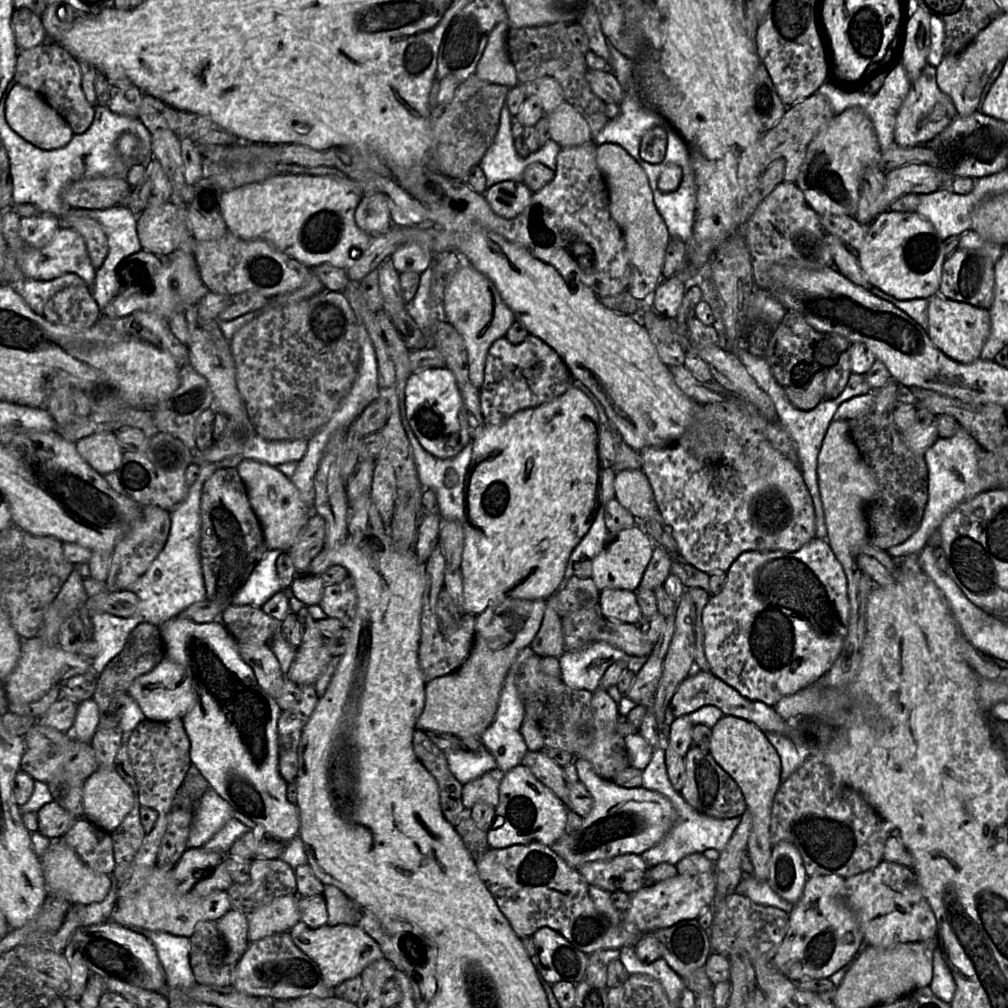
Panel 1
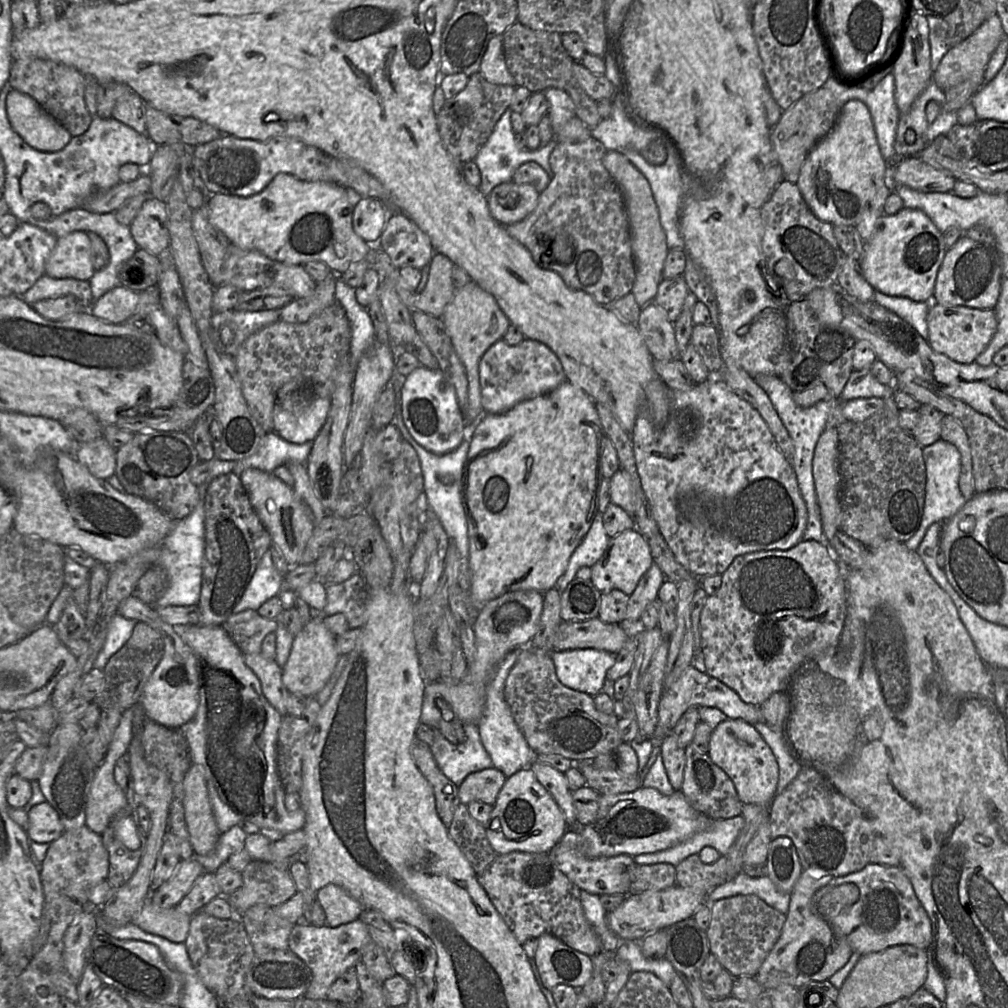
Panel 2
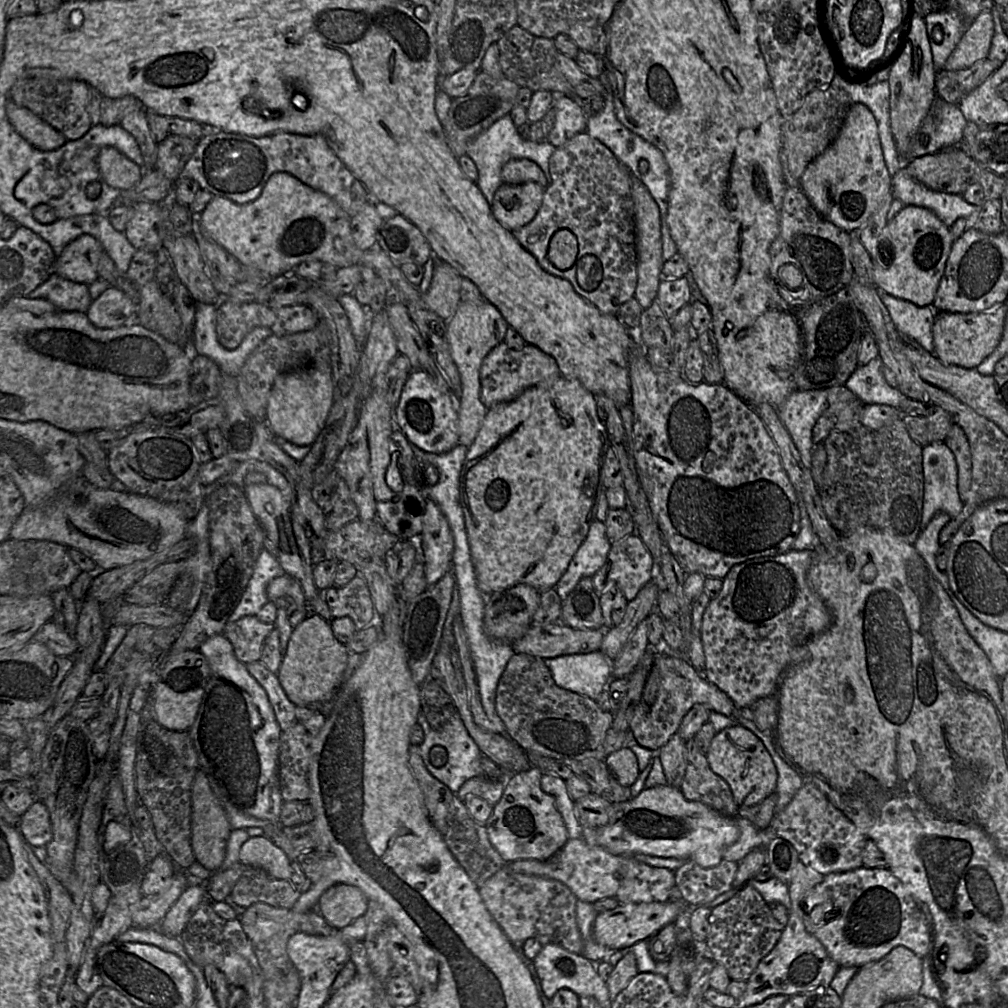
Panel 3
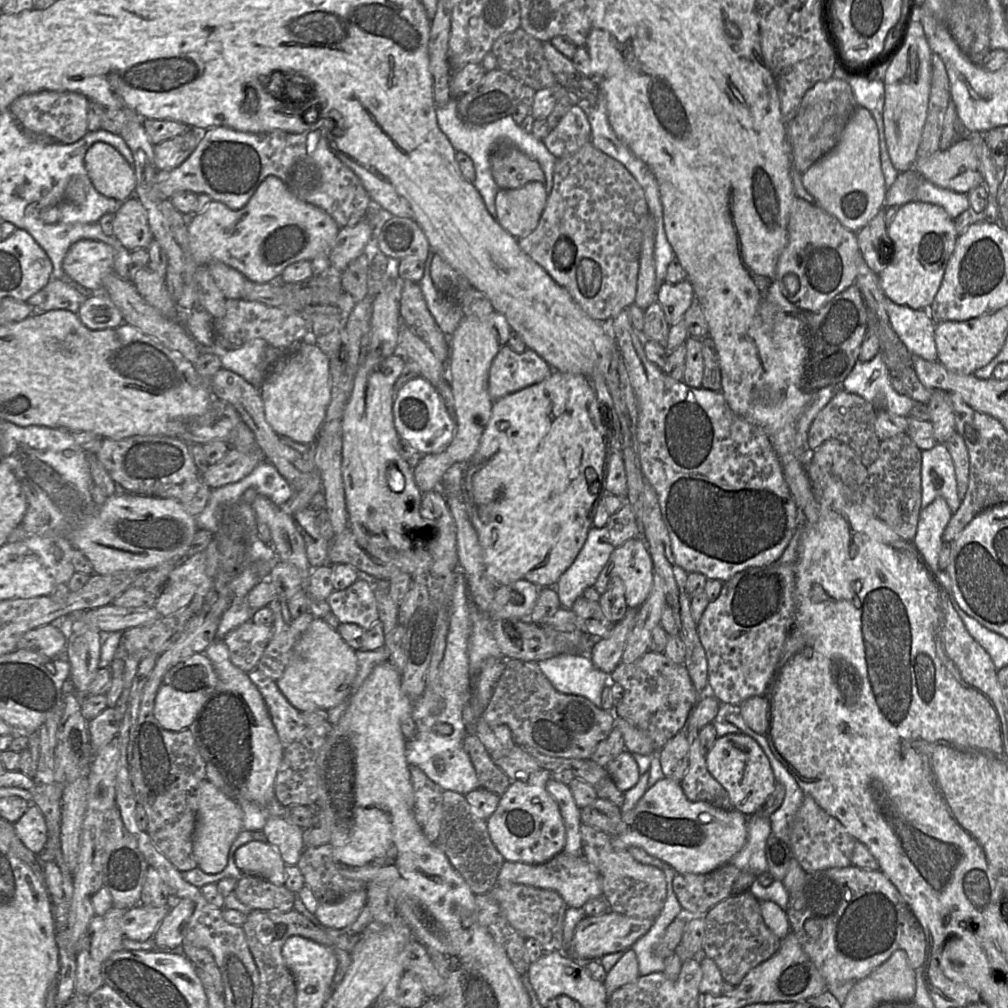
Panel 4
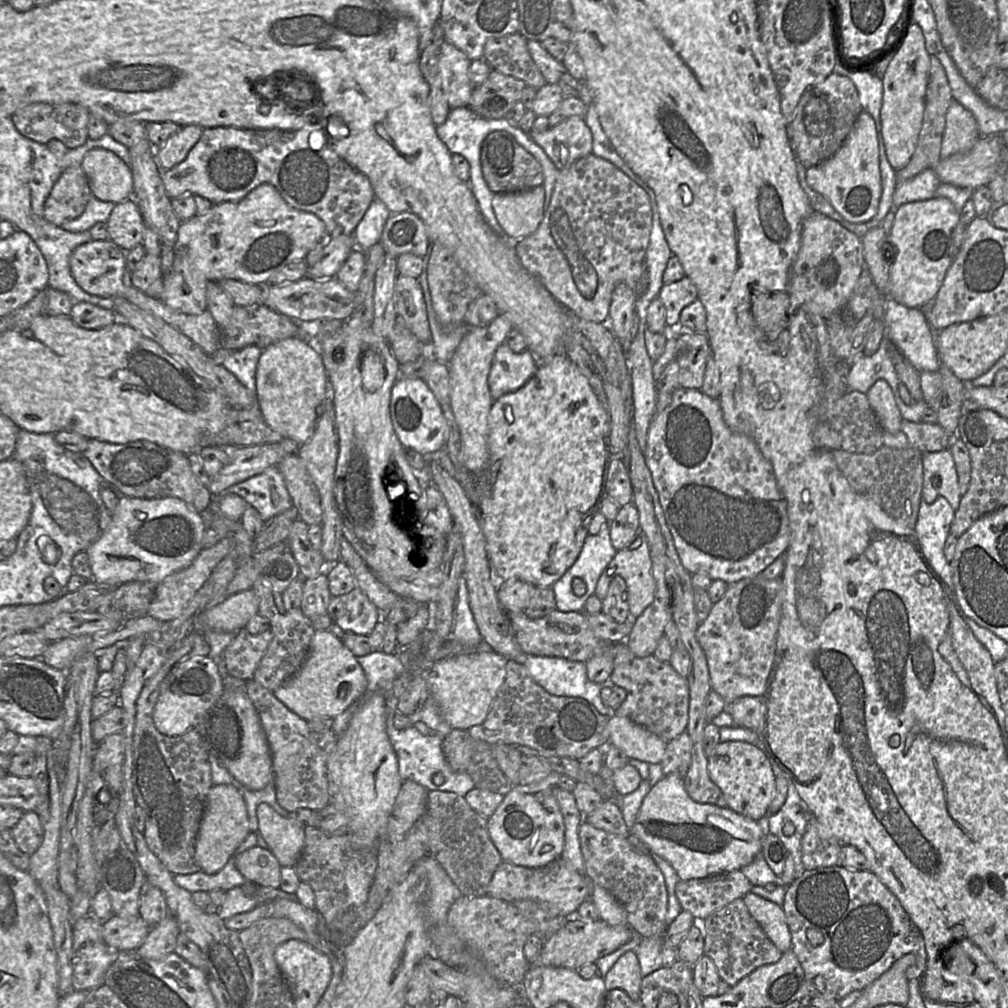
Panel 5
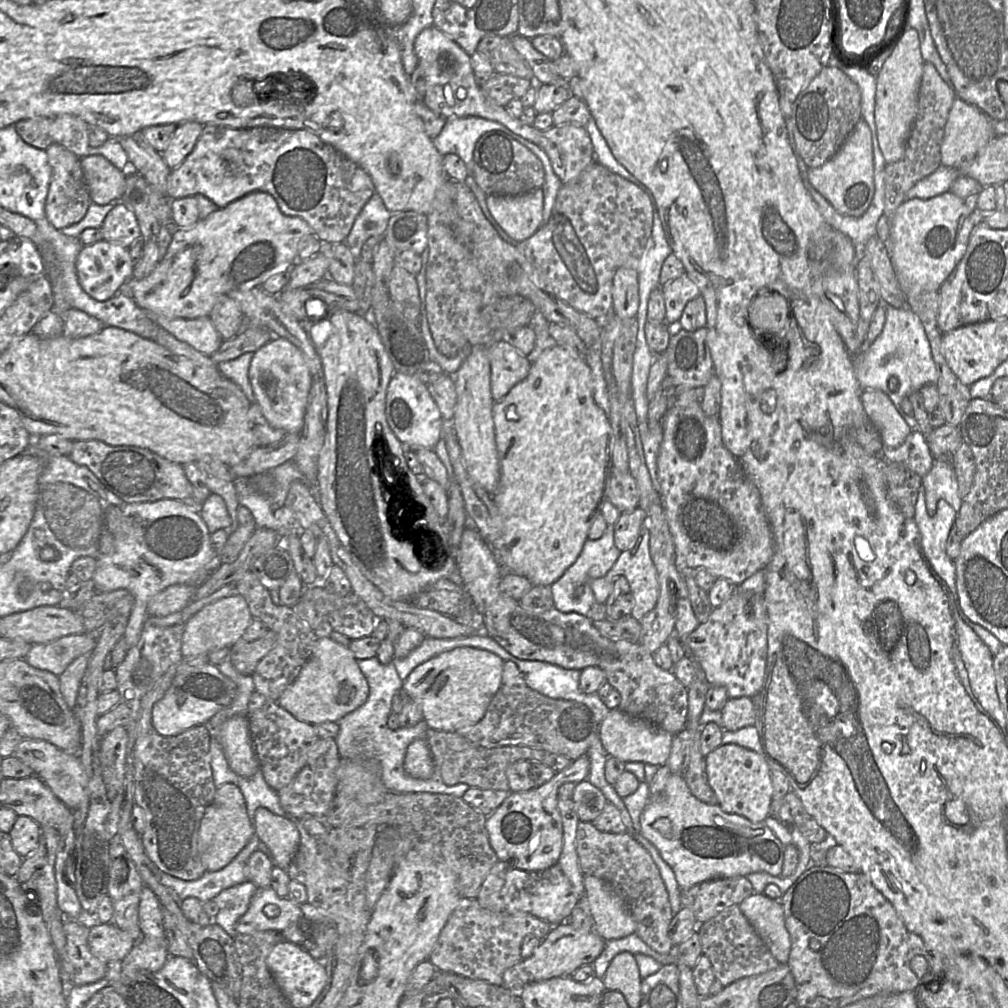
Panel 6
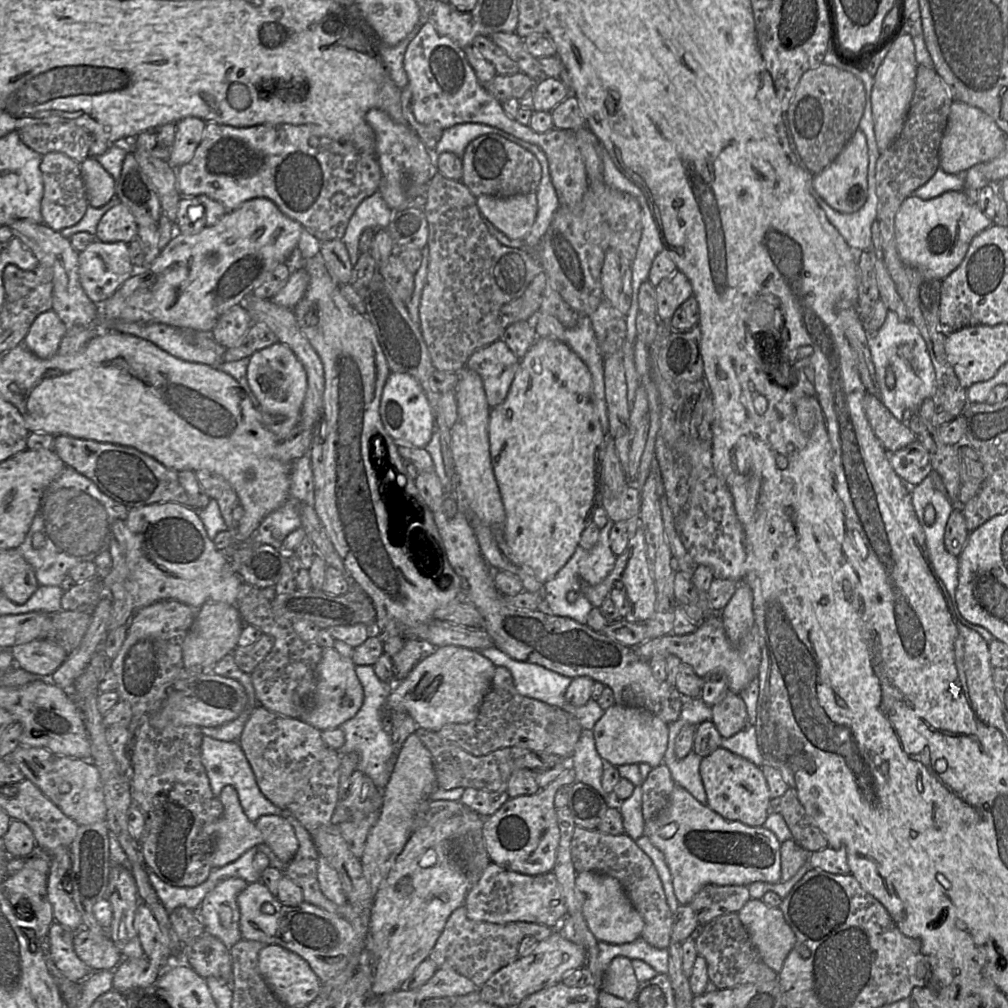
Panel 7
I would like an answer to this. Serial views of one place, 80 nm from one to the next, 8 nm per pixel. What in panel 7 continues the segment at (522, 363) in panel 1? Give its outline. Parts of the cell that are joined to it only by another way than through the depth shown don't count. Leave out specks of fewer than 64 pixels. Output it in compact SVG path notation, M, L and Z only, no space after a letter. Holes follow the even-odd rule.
M501 339L478 349L467 360L465 367L481 376L491 408L506 399L520 360Z

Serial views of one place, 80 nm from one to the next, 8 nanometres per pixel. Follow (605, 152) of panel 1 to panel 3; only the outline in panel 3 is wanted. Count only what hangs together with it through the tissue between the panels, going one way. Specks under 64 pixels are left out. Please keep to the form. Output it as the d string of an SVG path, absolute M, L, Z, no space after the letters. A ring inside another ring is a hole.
M631 176L631 191L634 201L635 214L635 245L637 252L637 287L635 298L642 309L649 308L656 300L659 284L662 280L662 257L661 220L659 207L647 187L637 177Z

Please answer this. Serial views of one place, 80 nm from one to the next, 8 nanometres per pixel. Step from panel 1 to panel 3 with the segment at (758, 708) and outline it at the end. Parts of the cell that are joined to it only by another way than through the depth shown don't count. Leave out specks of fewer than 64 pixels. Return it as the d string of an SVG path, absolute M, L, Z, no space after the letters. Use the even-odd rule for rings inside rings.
M659 651L654 658L653 668L656 668L660 674L656 699L651 706L641 700L629 721L629 729L642 747L653 751L661 749L678 732L683 717L695 704L703 704L711 711L733 718L737 707L732 699L710 683L704 674L699 674L686 658L668 651Z

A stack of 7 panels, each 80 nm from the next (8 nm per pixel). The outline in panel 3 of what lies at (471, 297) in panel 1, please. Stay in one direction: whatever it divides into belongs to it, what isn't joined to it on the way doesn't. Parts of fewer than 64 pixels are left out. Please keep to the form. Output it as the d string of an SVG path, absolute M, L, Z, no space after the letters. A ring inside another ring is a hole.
M487 300L475 303L460 302L455 313L445 321L451 356L459 371L462 387L457 406L458 444L469 448L473 444L488 410L481 397L481 365L488 353L504 341L509 324L498 308Z

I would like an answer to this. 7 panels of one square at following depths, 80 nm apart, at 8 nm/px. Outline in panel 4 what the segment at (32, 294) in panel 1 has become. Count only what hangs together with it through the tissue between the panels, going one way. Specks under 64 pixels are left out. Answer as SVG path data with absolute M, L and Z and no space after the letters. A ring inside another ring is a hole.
M52 277L44 288L27 300L27 303L34 307L34 313L66 310L77 314L87 298L74 283Z

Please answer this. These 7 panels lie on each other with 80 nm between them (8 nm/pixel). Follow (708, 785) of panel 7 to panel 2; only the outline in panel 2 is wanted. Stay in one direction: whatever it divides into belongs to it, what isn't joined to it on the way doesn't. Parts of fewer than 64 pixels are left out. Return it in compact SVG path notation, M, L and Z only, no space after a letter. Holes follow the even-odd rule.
M727 718L712 731L708 755L732 780L743 804L768 805L776 795L779 779L777 760L754 725Z

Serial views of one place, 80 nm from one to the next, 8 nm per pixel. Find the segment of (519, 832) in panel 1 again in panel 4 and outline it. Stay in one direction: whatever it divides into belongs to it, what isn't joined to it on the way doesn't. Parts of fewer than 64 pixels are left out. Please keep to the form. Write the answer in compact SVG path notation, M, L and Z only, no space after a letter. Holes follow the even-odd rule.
M540 769L525 779L511 781L501 795L495 812L487 819L489 836L505 861L542 864L564 851L566 830L557 801L549 794L546 783L552 779L552 772Z

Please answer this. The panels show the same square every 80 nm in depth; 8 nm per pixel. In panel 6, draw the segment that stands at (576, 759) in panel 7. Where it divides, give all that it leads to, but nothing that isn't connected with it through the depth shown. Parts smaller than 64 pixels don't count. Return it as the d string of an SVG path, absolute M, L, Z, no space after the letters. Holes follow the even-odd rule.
M599 736L592 741L586 755L589 757L590 770L587 780L599 788L608 802L614 804L620 811L623 823L627 832L634 834L631 817L625 807L623 798L618 795L614 785L610 784L605 778L605 764L607 761L607 752L603 748Z

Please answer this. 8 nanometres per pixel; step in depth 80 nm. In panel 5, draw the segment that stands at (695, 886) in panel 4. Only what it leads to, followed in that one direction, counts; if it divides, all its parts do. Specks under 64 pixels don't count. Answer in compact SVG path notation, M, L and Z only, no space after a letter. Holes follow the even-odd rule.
M733 870L705 878L679 880L676 896L682 910L690 912L698 922L737 898L743 898L753 885L741 870Z

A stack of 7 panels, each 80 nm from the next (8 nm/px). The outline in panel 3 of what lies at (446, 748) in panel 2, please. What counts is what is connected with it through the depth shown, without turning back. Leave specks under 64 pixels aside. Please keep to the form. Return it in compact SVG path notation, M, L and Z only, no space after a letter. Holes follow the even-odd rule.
M420 709L417 717L424 732L424 740L419 745L420 754L428 771L440 782L446 785L454 794L457 794L460 787L468 779L483 775L481 767L482 753L476 742L468 733L461 716L456 711L442 731L434 729L426 719L425 713ZM440 746L447 752L447 761L442 767L434 767L431 764L431 753L434 747Z

